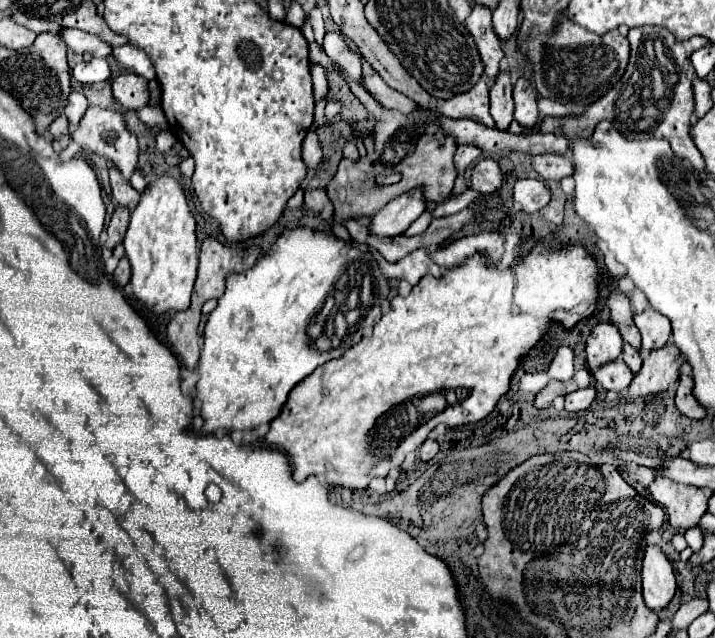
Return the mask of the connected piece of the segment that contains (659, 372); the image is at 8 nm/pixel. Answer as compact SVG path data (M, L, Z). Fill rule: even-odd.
M667 343L663 349L651 351L651 355L643 363L643 369L635 375L623 399L635 401L643 395L657 395L661 391L667 391L673 383L677 383L681 363L683 357L673 343Z

